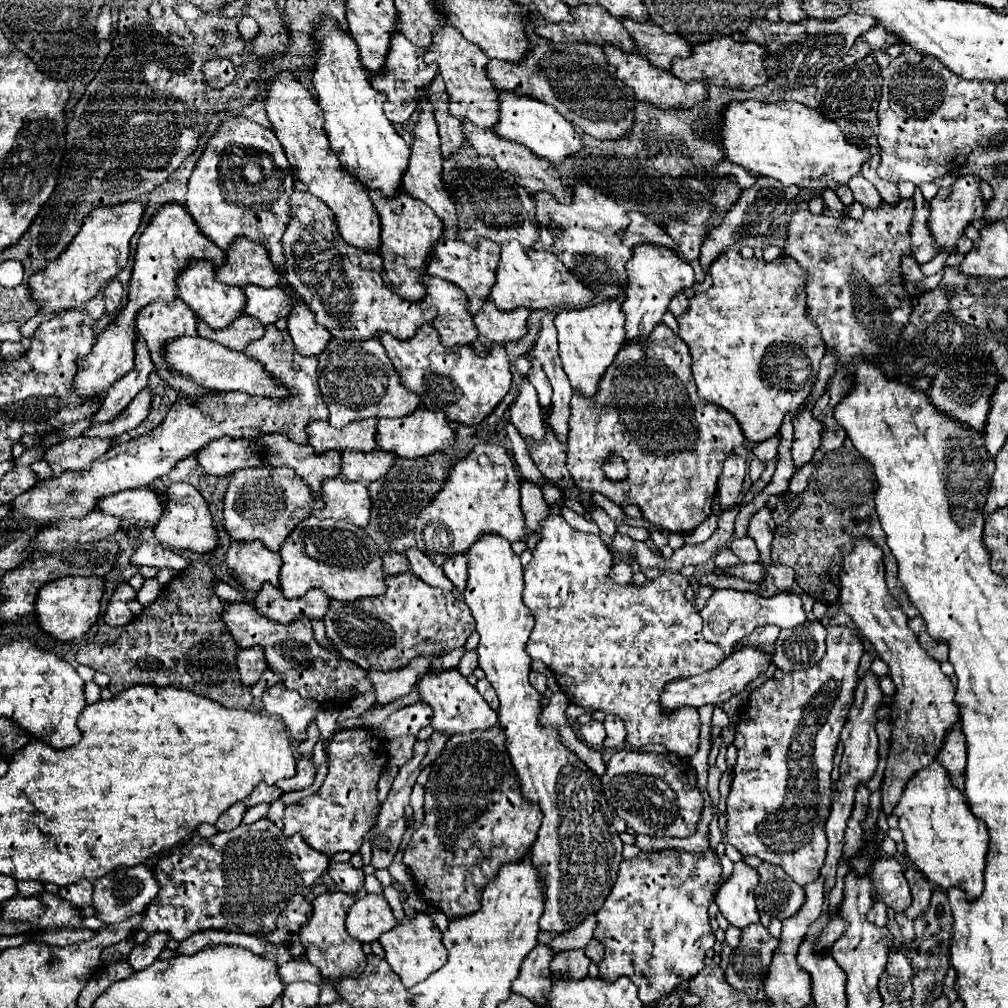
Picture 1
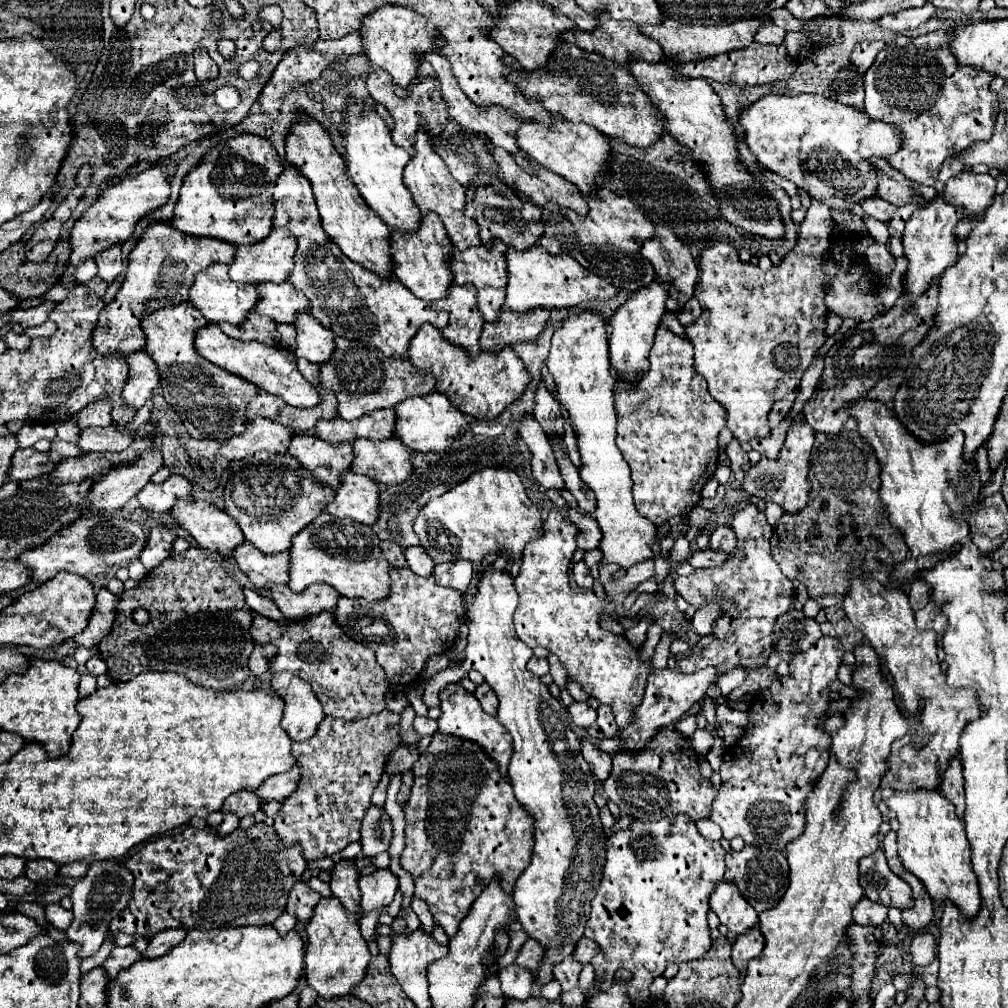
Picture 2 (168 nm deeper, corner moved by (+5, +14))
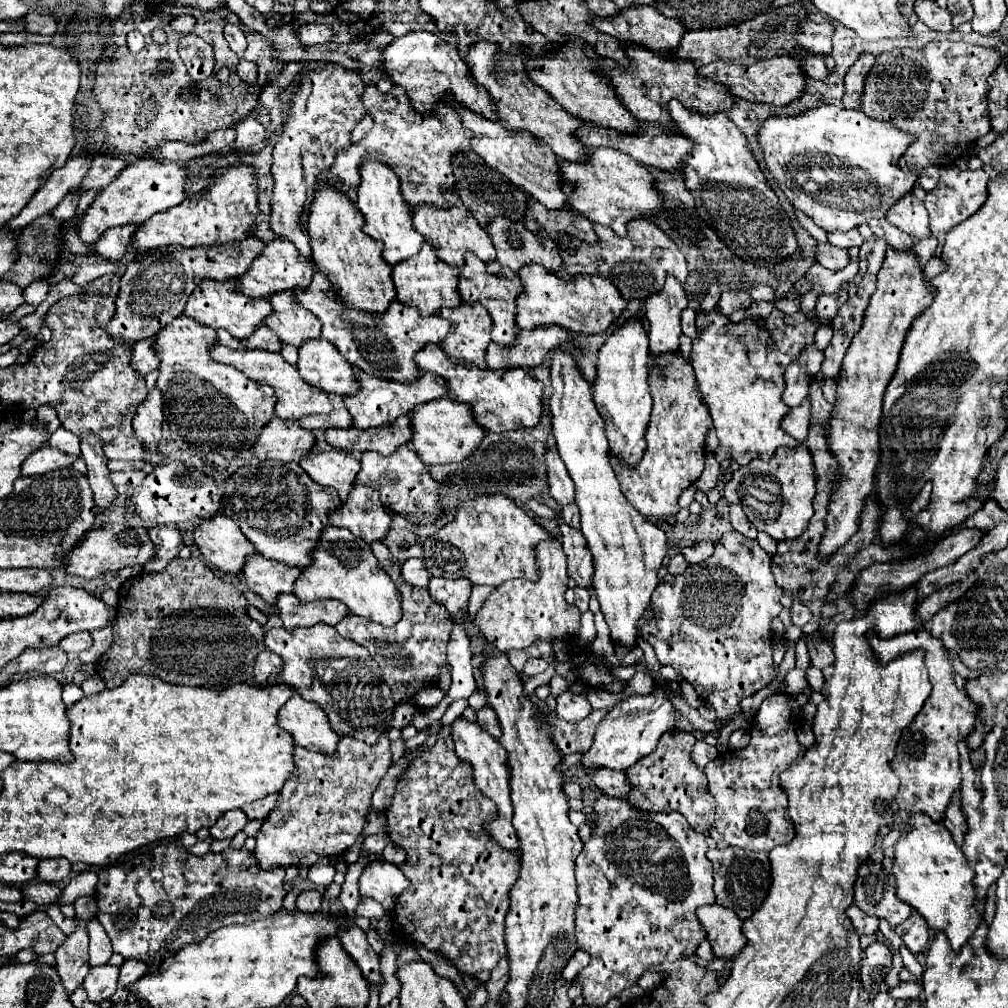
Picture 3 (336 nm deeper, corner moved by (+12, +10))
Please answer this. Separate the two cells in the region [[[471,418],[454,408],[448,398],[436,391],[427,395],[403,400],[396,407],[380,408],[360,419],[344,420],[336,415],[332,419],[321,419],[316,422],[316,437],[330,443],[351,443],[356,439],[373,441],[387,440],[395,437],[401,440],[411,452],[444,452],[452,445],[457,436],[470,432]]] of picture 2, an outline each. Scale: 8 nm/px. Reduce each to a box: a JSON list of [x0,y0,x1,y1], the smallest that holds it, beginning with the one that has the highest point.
[[393,391,471,452],[316,408,396,443]]

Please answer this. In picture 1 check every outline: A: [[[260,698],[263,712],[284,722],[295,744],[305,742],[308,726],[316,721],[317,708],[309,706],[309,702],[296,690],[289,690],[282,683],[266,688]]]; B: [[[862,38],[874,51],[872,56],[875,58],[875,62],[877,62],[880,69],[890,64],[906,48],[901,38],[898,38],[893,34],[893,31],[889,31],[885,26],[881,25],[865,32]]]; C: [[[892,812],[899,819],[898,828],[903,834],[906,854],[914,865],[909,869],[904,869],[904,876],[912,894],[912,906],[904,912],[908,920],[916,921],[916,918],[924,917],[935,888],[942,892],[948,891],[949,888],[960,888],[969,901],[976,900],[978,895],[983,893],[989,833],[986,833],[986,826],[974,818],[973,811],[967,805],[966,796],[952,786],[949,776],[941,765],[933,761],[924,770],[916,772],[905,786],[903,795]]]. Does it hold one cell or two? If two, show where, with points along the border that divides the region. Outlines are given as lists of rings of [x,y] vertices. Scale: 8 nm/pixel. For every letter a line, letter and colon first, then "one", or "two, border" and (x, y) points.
A: one
B: two, border (901, 43), (893, 43), (883, 49), (874, 51)
C: two, border (913, 867), (924, 876), (935, 887)

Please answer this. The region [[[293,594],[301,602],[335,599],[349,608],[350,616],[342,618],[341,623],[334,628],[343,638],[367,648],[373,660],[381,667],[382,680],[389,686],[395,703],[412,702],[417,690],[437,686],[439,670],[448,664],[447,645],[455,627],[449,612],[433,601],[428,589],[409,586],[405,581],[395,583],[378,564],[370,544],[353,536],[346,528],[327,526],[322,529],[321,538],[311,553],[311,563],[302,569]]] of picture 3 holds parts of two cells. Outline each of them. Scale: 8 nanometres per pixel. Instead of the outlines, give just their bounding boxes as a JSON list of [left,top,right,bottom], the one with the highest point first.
[[294,526,403,627],[334,581,455,703]]

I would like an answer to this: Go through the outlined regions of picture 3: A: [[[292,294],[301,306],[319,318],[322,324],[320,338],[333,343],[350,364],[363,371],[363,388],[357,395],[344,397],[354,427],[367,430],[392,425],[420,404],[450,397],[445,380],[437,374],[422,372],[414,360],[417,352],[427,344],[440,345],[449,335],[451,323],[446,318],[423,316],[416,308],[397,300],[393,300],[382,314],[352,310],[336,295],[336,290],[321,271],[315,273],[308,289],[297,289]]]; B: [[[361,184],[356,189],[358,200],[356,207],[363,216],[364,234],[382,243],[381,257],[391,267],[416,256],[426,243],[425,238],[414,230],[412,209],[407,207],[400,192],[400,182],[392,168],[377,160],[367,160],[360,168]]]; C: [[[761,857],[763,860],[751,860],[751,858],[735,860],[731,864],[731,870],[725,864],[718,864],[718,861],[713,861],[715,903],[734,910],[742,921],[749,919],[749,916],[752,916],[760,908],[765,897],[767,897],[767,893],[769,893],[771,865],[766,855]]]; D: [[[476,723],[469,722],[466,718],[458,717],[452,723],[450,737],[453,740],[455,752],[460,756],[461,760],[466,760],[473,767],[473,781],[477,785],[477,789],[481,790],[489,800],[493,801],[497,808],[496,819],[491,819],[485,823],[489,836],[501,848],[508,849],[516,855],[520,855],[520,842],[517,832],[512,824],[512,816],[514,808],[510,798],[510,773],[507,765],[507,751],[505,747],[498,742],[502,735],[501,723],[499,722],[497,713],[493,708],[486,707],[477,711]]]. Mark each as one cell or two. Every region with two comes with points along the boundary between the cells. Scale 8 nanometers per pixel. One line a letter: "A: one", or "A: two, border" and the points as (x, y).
A: two, border (363, 372), (365, 371), (377, 377), (401, 383), (412, 382), (422, 372)
B: one
C: one
D: two, border (475, 723), (478, 723), (497, 740)

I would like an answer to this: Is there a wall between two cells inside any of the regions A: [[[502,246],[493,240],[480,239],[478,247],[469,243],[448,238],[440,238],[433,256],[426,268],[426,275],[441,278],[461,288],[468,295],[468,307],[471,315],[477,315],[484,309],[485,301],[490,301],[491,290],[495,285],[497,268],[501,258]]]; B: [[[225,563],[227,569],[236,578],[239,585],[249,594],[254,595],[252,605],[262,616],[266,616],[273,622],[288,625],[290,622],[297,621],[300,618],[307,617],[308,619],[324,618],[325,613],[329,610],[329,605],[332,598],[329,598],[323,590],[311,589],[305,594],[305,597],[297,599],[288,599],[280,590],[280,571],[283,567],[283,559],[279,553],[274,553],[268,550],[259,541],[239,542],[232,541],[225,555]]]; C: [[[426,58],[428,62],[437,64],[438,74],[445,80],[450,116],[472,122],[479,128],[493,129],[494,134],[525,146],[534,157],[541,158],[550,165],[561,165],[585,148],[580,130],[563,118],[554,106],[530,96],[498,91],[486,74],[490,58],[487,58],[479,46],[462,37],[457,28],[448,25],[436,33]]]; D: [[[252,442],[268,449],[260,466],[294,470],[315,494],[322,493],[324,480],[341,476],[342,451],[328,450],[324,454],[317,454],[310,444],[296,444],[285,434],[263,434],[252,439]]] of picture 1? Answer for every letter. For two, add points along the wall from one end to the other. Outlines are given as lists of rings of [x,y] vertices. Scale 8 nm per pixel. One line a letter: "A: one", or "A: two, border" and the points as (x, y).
A: one
B: two, border (279, 587), (266, 582), (258, 592), (253, 594)
C: two, border (498, 91), (498, 119), (491, 128)
D: one

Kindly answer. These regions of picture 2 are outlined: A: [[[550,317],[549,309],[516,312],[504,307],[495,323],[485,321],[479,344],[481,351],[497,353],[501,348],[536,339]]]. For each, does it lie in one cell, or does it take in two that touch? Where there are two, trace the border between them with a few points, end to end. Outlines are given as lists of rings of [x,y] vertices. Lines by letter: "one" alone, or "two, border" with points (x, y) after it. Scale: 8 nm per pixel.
A: one

